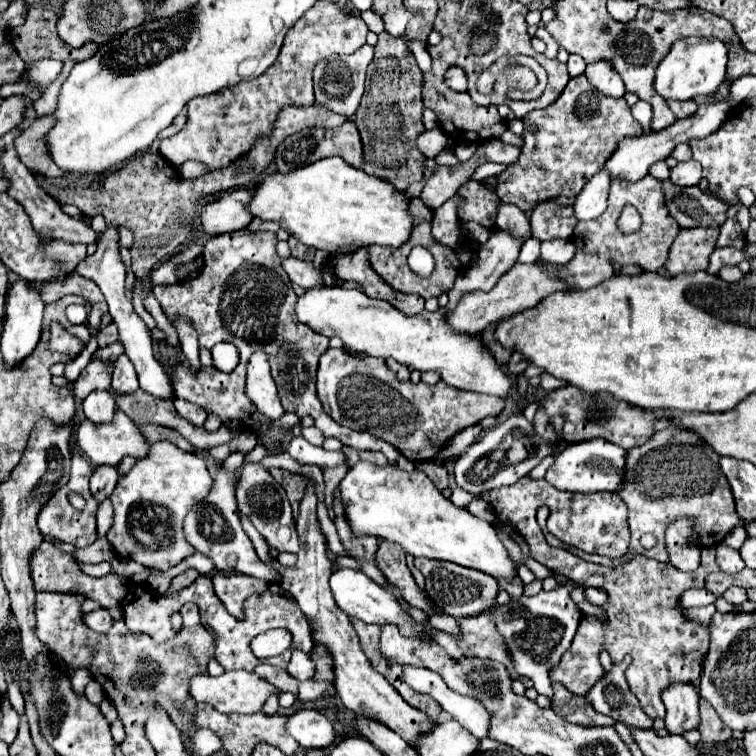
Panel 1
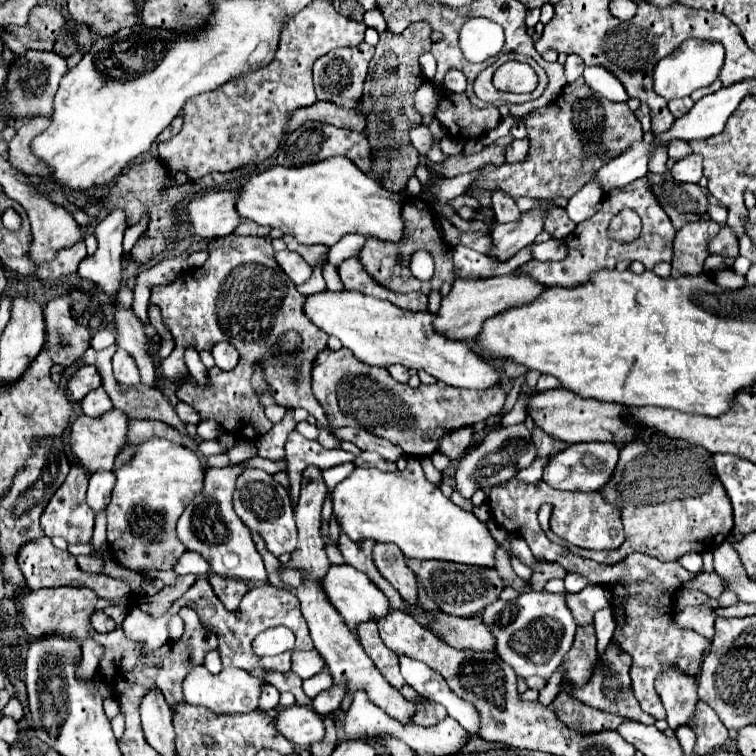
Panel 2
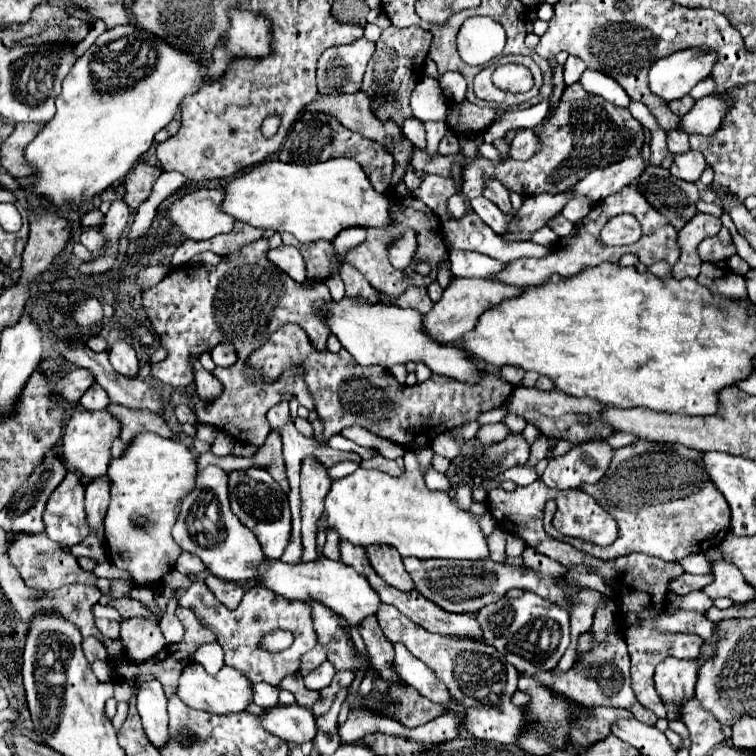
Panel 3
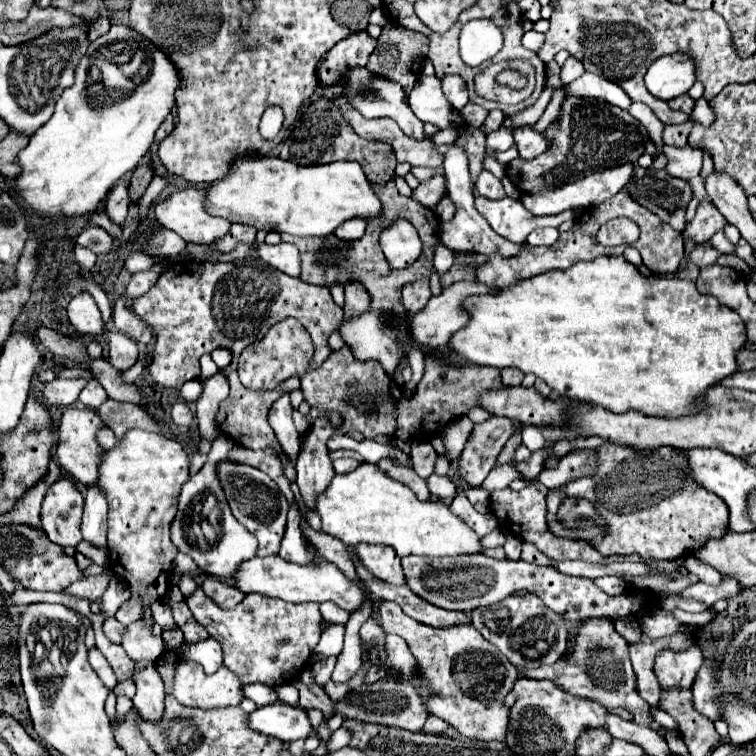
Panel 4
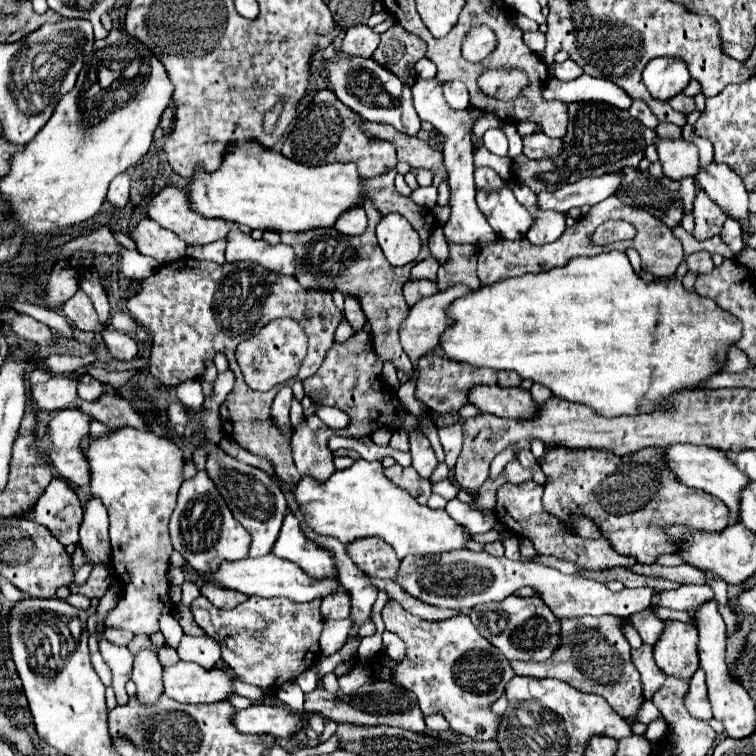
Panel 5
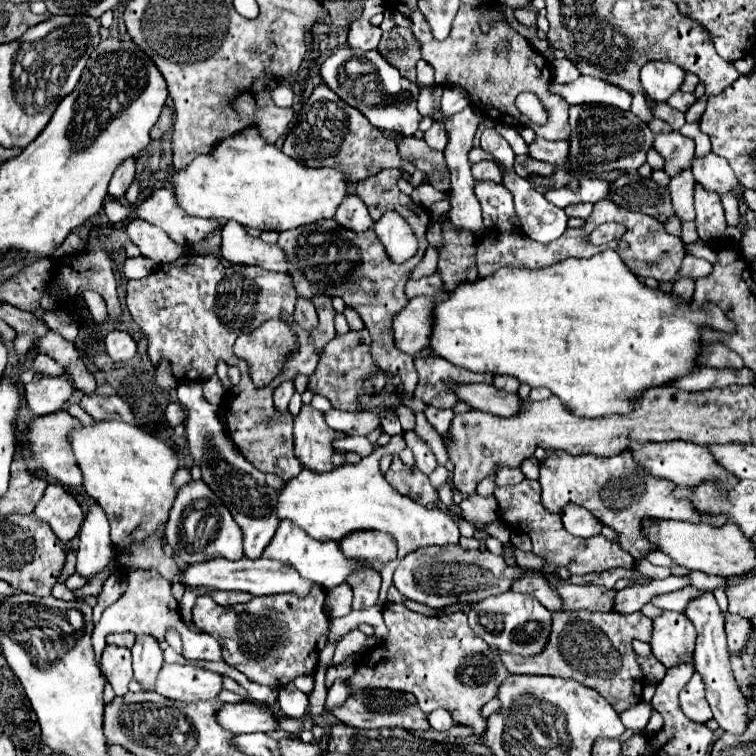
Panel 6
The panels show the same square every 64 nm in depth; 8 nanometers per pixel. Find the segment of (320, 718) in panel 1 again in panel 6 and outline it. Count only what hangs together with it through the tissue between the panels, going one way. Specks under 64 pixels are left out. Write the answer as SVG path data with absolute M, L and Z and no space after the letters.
M248 700L238 704L222 704L222 708L216 712L216 722L232 734L278 730L276 716L266 706Z

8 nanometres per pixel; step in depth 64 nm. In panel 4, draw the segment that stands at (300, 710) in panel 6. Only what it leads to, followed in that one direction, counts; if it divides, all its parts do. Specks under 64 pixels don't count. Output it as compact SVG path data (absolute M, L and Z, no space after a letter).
M292 682L282 684L282 686L276 688L276 692L278 692L278 700L280 700L280 702L290 704L290 706L298 706L298 698L300 698L300 696L298 696L296 684L292 684Z

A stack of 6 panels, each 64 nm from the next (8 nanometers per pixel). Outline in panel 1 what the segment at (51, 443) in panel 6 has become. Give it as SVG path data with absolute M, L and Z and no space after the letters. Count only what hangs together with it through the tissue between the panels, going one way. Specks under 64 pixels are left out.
M116 410L112 422L108 422L108 424L96 424L90 420L82 420L76 426L76 448L94 466L102 466L102 464L114 464L116 466L124 456L142 458L148 452L148 444L140 436L138 426L122 410Z

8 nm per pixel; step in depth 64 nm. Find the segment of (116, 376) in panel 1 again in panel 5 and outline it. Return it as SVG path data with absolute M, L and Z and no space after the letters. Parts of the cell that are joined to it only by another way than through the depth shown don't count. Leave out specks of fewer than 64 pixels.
M104 330L104 342L106 342L106 348L110 350L112 358L116 358L116 360L128 362L138 354L138 346L130 334L116 332L116 330Z

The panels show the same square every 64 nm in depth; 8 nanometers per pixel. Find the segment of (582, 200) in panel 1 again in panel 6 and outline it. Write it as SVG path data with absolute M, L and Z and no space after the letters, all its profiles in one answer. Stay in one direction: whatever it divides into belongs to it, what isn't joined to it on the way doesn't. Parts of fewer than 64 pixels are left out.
M480 182L474 184L478 200L482 204L482 218L488 228L498 230L520 230L520 222L514 212L512 194L496 182Z

